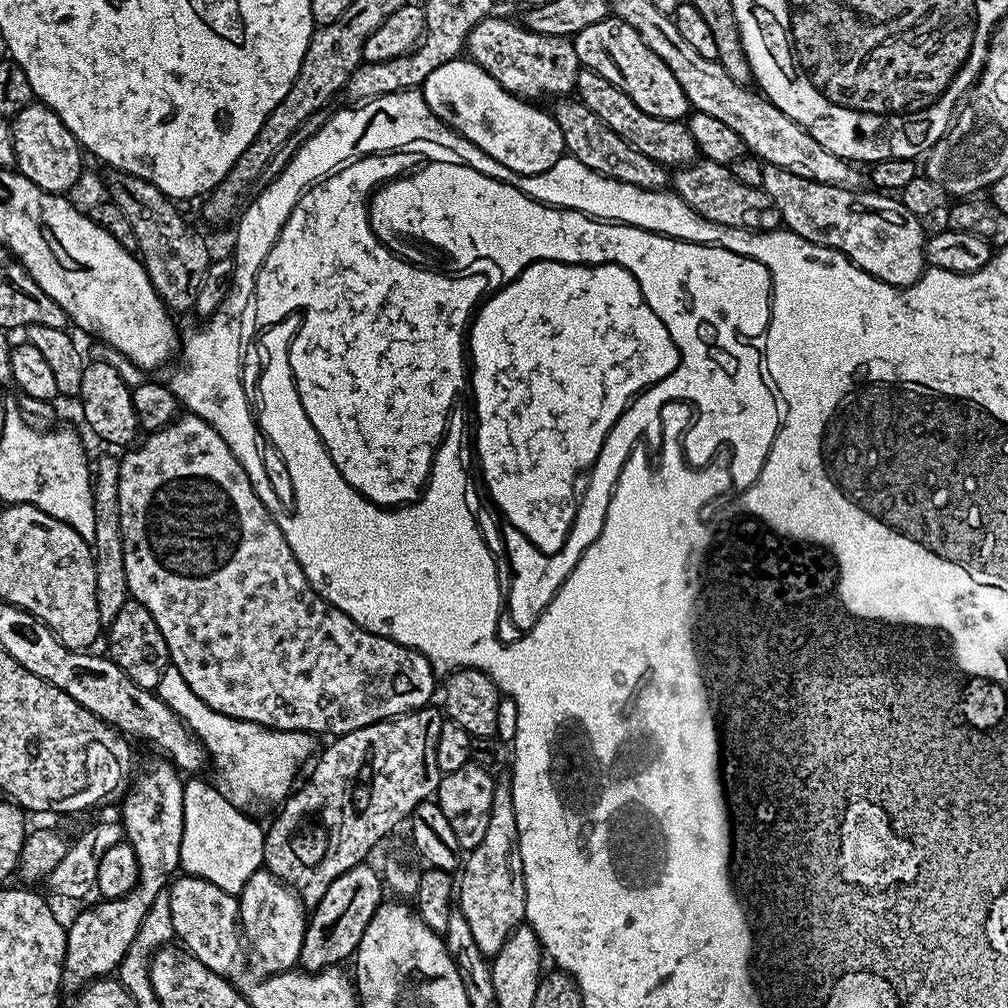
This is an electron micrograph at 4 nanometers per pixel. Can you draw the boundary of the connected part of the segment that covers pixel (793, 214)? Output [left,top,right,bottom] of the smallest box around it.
[764,164,926,288]

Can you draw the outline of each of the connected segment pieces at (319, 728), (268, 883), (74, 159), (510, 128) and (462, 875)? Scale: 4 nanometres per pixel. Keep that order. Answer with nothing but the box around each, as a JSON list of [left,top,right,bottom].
[[118,414,438,738],[240,872,306,973],[11,102,80,193],[422,58,565,176],[458,779,526,958]]

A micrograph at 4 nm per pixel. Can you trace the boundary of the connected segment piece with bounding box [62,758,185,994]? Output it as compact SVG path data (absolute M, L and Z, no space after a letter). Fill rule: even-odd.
M167 758L148 760L144 772L135 773L136 781L124 796L118 819L124 826L124 840L134 850L138 862L136 885L117 900L101 899L100 904L80 912L67 925L66 954L62 988L76 994L93 980L108 978L117 971L130 950L139 926L158 892L169 887L180 868L182 826L184 825L184 785L181 773Z

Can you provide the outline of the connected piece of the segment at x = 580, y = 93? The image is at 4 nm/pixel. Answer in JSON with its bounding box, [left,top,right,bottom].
[574,67,697,170]

